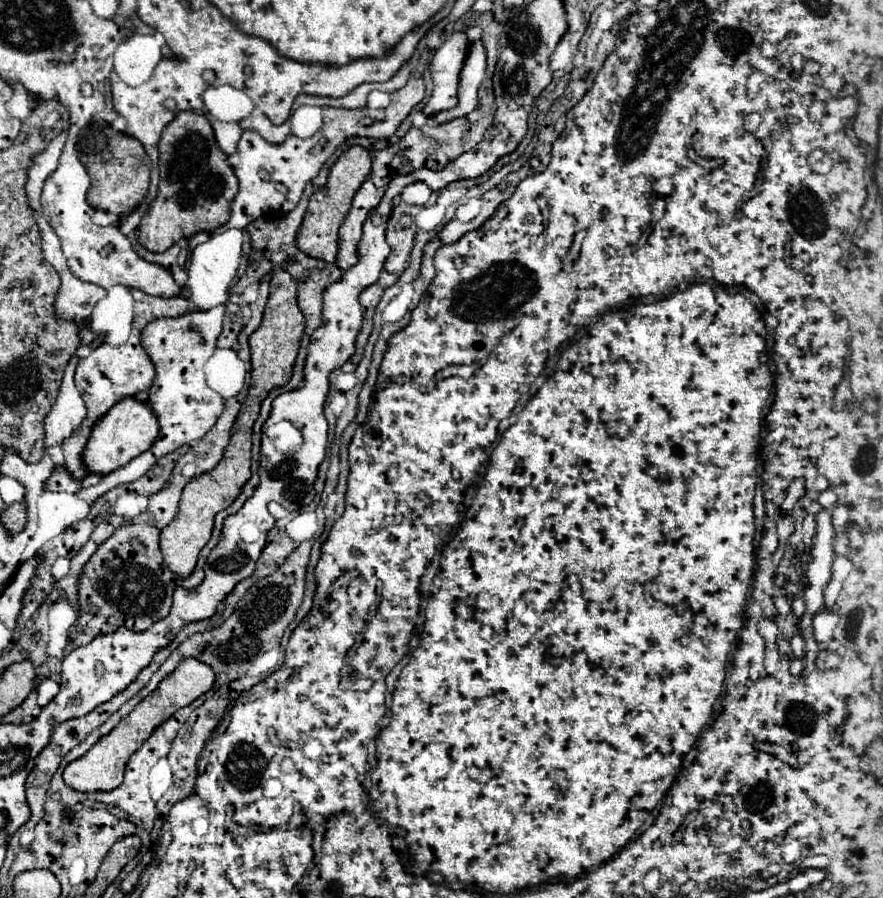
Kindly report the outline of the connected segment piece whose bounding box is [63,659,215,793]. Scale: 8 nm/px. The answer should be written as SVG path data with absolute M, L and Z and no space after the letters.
M185 659L179 663L179 667L173 671L173 675L169 675L159 689L153 695L147 695L125 719L121 719L121 723L109 733L105 735L105 739L99 739L89 753L85 753L81 759L73 761L67 765L65 773L63 773L63 781L75 789L75 791L83 791L83 793L91 793L91 791L113 791L123 783L123 773L125 767L131 759L131 755L153 735L153 731L165 723L177 709L191 705L197 697L201 697L203 693L211 691L215 683L215 673L209 665L197 661L197 659Z

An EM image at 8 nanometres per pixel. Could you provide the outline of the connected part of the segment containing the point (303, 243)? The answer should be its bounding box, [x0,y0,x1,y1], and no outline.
[297,145,371,263]

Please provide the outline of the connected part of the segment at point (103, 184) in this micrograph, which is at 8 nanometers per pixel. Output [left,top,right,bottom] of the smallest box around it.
[77,123,151,215]

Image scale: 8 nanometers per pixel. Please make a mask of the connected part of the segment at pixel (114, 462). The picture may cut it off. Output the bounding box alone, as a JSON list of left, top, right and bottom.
[83,397,159,475]

